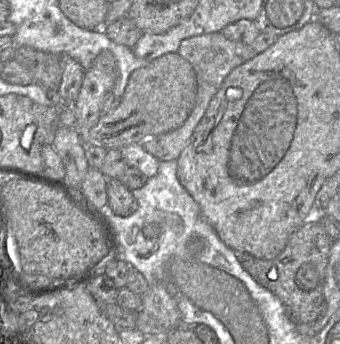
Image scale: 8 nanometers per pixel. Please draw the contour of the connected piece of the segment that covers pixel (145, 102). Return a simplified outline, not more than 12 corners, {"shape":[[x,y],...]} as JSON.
{"shape":[[168,53],[129,77],[84,141],[105,149],[177,130],[197,95],[192,65]]}

